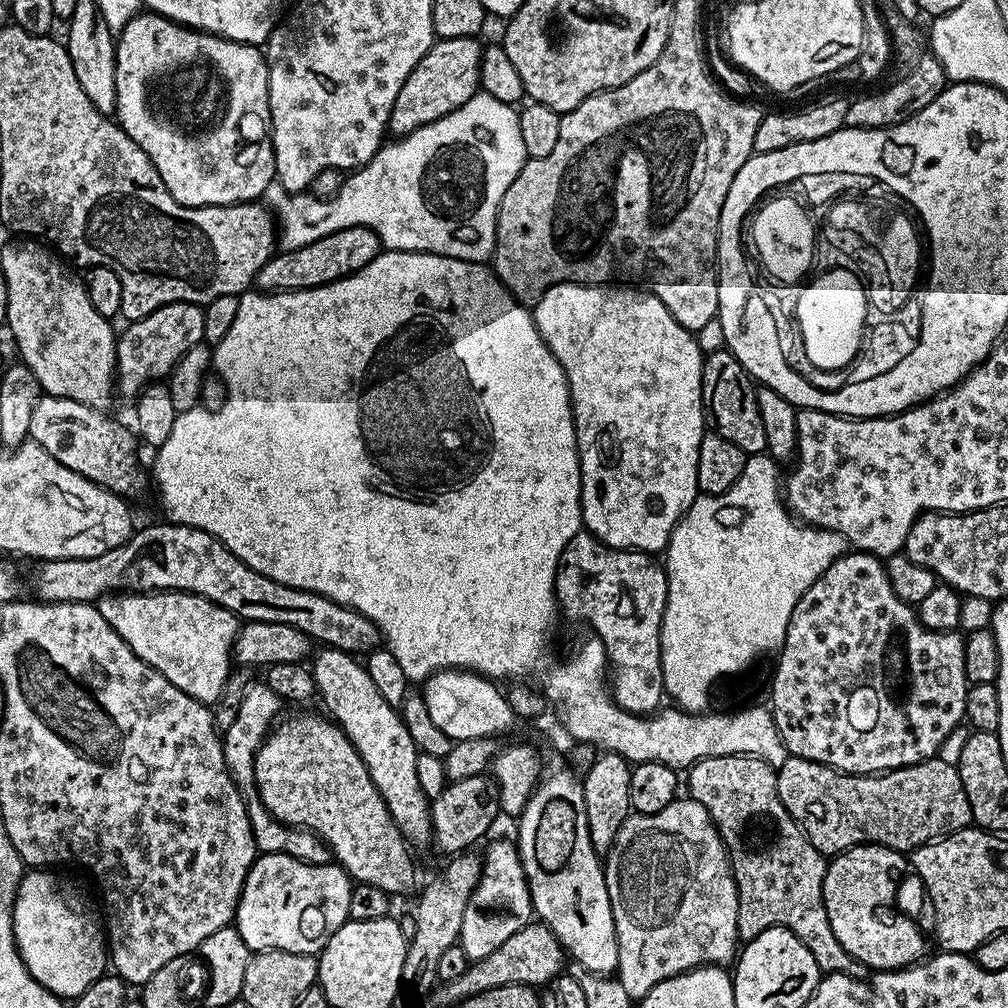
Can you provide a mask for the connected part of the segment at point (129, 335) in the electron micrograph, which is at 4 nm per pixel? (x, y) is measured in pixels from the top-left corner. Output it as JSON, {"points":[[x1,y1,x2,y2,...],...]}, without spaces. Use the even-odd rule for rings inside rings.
{"points":[[167,304,141,320,133,320,128,329,119,333,116,341,116,371,114,384,124,396,135,398,146,384,163,381,171,376,172,368,194,345,204,337,204,312,199,304]]}

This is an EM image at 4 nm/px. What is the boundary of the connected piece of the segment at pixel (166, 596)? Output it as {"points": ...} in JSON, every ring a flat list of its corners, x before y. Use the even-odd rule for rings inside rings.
{"points":[[158,592,147,594,109,594,100,597,98,607,102,618,110,622,110,626,134,650,142,662,146,662,158,674,162,674,178,690,182,690,190,698,209,706,224,692,228,684,228,671,234,668,232,648,236,644,236,634,240,630,241,621,230,610,218,606,192,592]]}

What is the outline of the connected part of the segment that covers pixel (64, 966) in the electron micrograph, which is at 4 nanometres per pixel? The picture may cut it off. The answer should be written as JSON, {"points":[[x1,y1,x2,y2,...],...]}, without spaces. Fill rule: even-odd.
{"points":[[25,871,12,907,12,929,16,949,32,977,56,996,75,998,105,975,109,967,106,932,101,917,92,913,79,890,52,872]]}

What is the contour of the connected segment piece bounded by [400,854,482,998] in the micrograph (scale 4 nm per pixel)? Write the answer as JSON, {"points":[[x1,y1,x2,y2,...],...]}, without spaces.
{"points":[[456,854,452,860,424,889,421,887,420,901,414,907,416,923,410,932,406,962,402,966,401,989,412,996,423,998,436,987,438,979,436,971,442,954,450,947,458,944,462,930,462,914,466,914,466,906,470,894,480,880,481,857,472,854]]}

